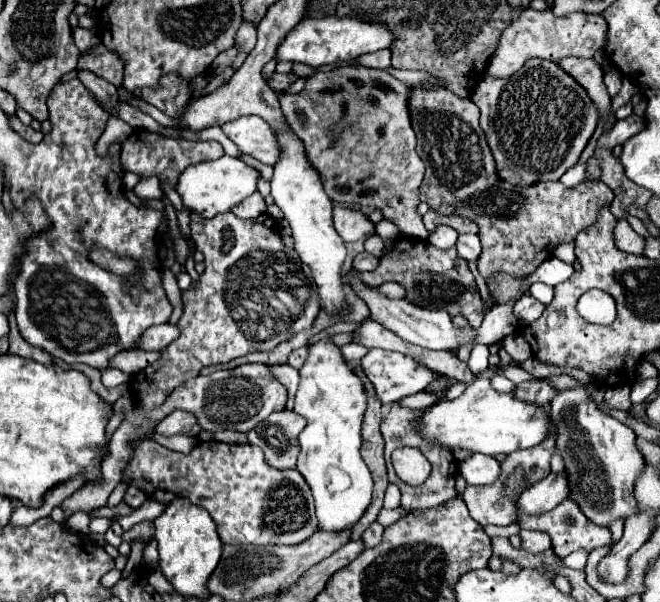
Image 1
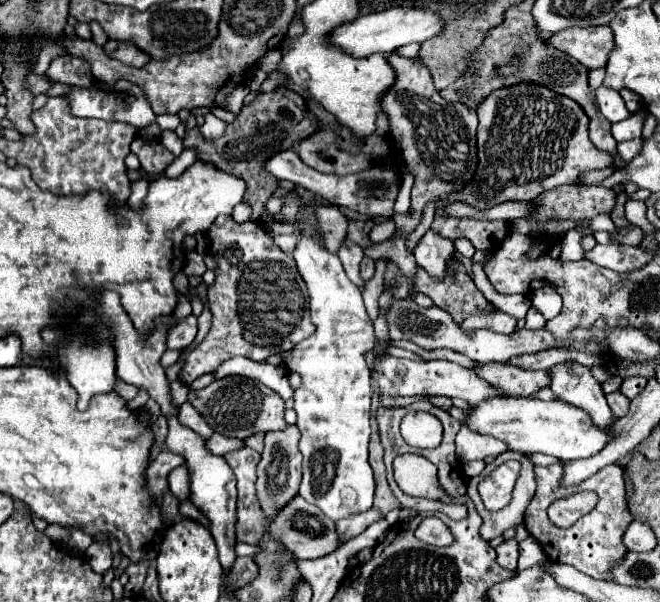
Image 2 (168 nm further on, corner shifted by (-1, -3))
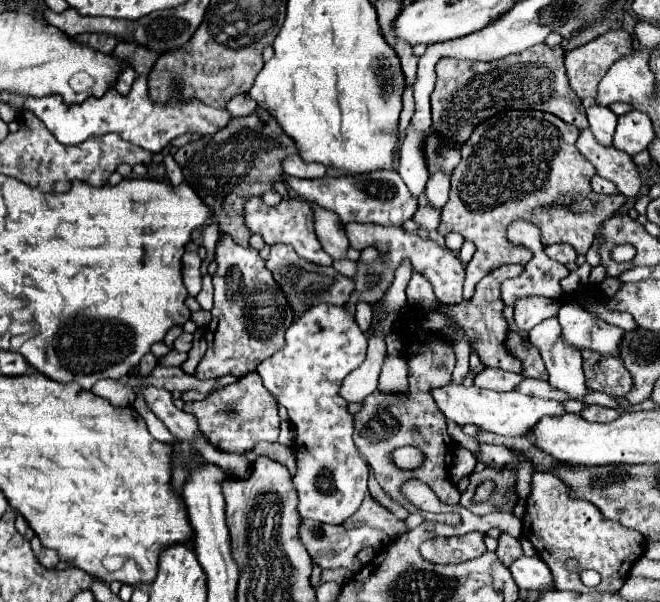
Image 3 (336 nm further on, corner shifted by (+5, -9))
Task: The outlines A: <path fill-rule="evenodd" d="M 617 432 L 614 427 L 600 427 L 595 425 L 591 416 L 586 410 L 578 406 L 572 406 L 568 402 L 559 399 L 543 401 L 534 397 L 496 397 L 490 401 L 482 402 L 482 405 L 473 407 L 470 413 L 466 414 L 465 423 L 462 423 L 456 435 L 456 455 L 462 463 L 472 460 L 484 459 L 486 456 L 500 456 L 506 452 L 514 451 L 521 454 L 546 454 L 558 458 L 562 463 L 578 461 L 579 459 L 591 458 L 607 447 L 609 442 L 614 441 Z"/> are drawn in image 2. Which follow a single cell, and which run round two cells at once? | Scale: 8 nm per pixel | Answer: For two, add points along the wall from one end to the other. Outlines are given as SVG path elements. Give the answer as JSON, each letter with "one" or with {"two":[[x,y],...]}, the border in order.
{"A":{"two":[[464,423],[480,433],[501,439],[510,449]]}}

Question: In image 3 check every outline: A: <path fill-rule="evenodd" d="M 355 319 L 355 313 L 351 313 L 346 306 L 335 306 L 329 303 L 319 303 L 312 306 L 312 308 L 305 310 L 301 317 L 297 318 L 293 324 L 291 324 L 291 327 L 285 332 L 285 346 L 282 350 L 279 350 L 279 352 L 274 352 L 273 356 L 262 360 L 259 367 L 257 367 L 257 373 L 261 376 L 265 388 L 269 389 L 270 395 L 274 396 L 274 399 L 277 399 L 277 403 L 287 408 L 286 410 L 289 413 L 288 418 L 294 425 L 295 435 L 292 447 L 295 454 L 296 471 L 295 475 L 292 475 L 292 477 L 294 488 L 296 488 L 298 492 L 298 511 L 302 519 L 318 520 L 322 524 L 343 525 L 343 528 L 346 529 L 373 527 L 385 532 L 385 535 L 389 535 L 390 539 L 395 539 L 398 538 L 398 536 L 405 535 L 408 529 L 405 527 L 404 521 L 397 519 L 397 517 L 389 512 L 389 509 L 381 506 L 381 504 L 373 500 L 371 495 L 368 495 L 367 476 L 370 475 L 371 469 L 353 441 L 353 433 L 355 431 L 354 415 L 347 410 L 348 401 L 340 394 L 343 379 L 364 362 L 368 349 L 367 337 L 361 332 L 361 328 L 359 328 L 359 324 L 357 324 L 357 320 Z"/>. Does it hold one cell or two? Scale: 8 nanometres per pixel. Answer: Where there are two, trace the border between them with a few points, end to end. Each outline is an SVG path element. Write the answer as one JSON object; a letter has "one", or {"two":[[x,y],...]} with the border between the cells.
{"A":{"two":[[367,494],[360,506],[342,524]]}}

